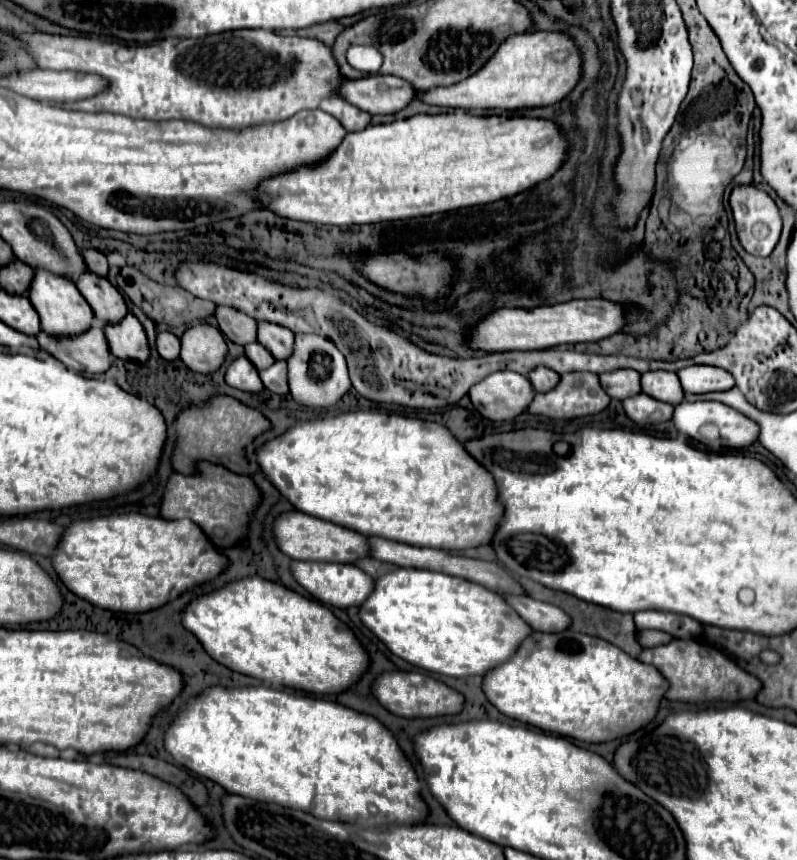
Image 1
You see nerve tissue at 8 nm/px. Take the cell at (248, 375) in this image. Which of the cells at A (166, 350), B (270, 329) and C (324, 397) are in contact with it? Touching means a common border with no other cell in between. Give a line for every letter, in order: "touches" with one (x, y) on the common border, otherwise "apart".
A: apart
B: apart
C: apart

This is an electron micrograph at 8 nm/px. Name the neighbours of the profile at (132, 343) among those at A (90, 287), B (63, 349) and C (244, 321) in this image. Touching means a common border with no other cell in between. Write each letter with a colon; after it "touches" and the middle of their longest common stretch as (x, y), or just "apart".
A: touches (118, 320)
B: touches (107, 341)
C: apart

